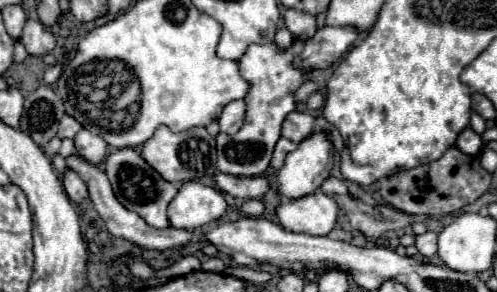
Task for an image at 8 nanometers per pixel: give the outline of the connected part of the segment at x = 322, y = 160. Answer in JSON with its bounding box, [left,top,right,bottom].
[275,132,333,200]

